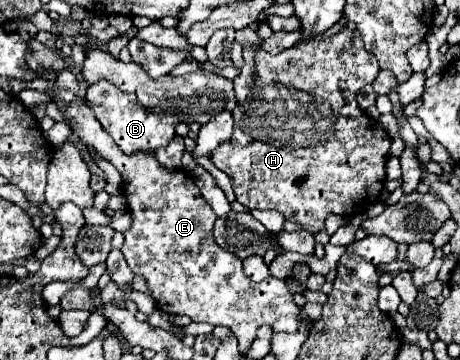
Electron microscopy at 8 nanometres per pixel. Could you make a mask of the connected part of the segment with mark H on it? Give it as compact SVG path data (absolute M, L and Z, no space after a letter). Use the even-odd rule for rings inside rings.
M345 27L331 37L301 41L277 55L261 49L255 55L255 63L255 87L247 95L245 105L237 105L233 111L233 137L229 143L221 143L211 155L211 163L231 177L237 201L251 211L277 209L289 221L301 223L309 233L321 231L329 213L357 215L379 201L386 181L391 137L357 103L361 87L373 83L381 69L377 59L365 51L361 35Z

